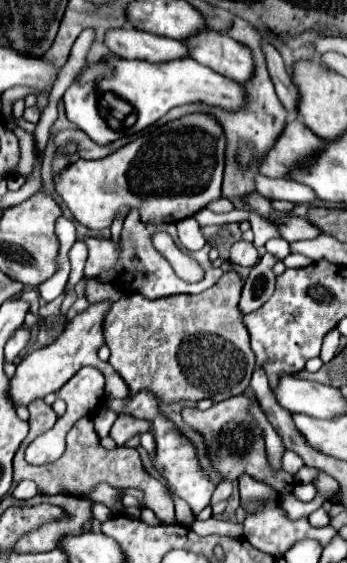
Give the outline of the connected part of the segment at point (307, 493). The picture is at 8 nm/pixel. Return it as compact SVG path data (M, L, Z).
M296 483L294 489L292 489L294 497L300 499L300 501L312 501L312 497L316 495L316 485L314 483Z

